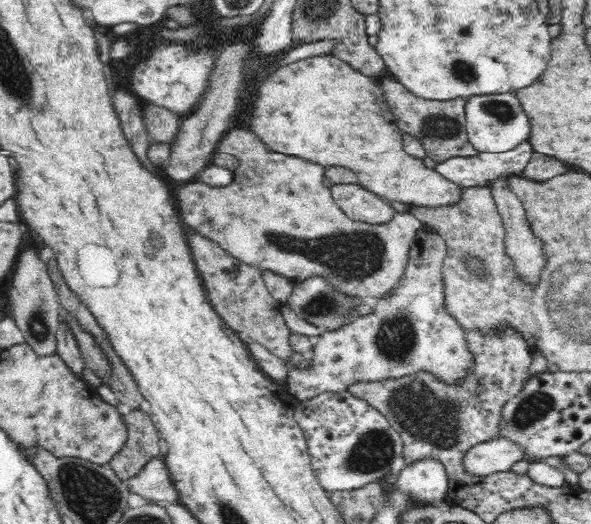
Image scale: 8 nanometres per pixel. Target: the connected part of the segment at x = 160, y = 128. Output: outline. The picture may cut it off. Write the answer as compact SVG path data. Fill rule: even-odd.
M143 104L142 115L152 141L171 145L182 124L180 116L173 115L173 112L163 107L149 104Z

